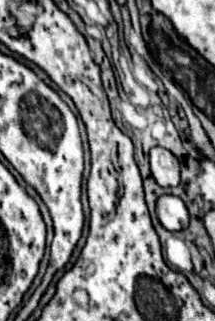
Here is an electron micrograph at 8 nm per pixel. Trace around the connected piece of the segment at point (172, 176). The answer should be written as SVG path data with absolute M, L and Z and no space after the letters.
M162 146L150 150L150 170L156 182L164 188L172 188L180 184L180 162L170 150Z

